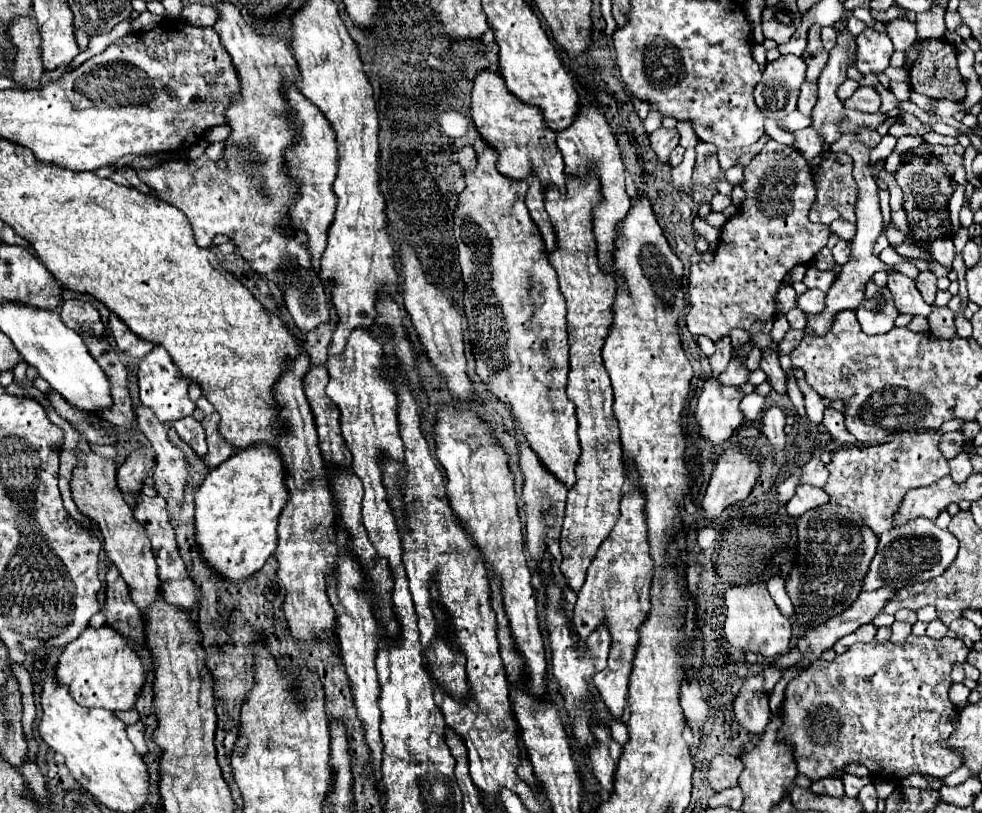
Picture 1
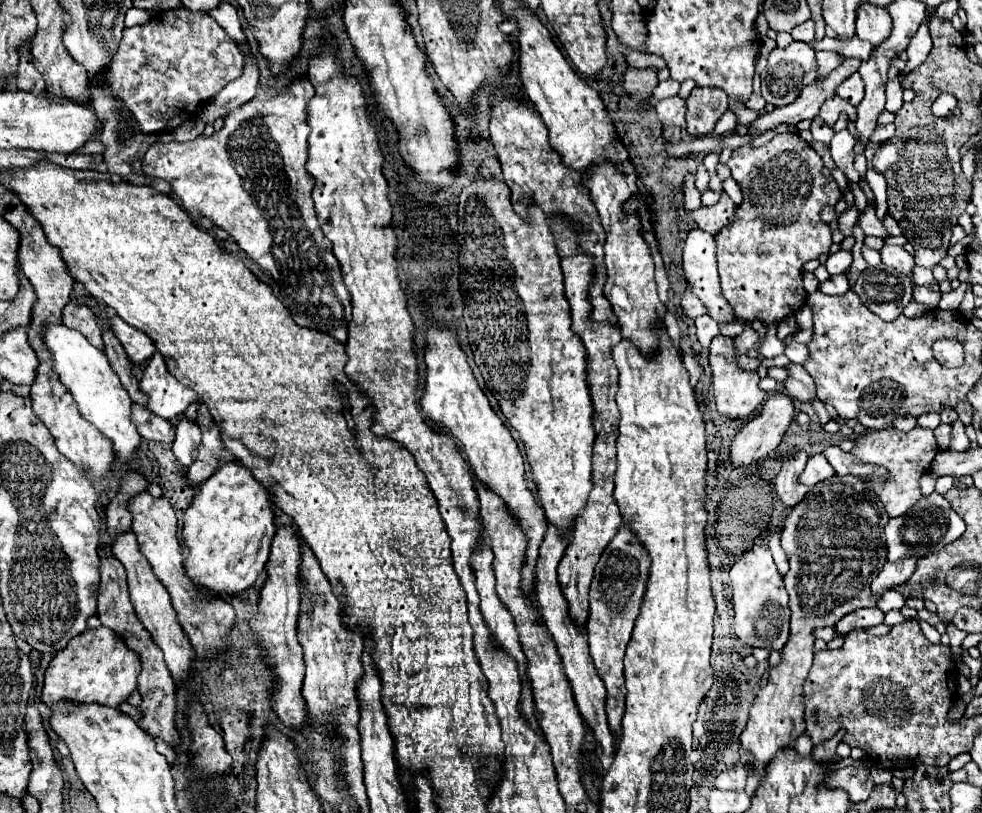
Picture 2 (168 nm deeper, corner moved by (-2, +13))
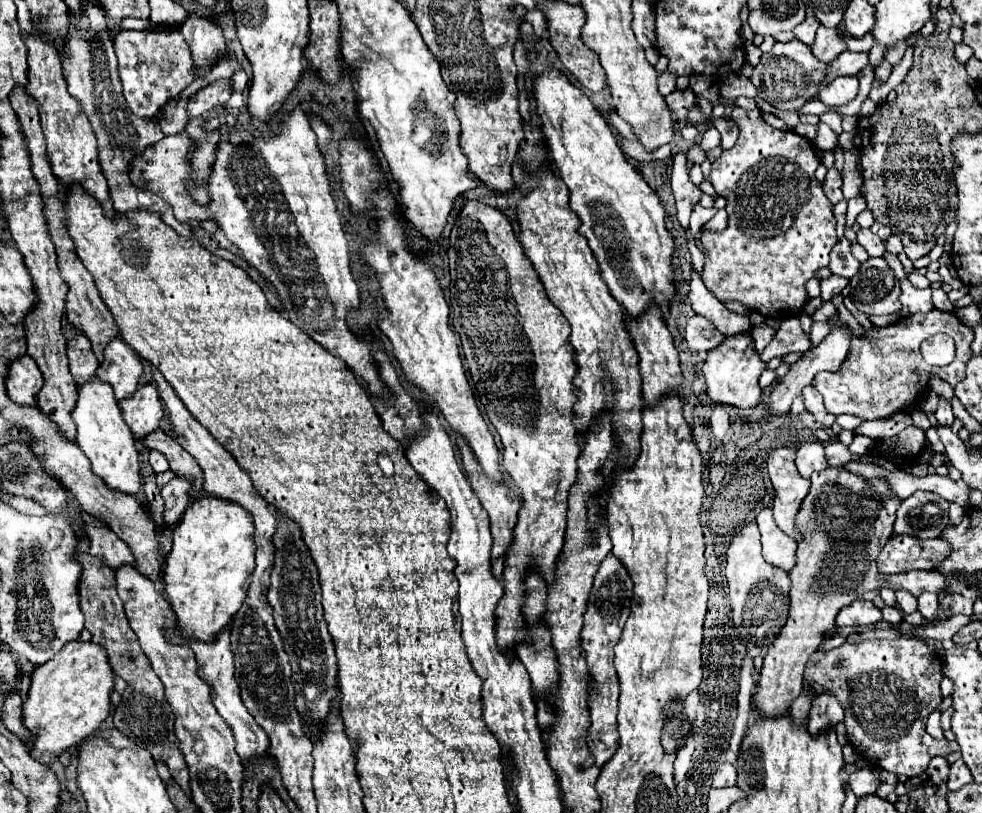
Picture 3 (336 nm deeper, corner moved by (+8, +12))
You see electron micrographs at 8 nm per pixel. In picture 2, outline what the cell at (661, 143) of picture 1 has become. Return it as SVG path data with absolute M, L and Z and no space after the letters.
M679 97L663 99L655 105L659 123L663 127L685 127L685 101Z

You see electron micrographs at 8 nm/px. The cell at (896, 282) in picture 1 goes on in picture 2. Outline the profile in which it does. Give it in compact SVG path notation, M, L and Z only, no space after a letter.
M885 245L881 249L881 259L883 259L885 265L891 265L895 271L899 271L899 273L903 273L907 277L913 275L913 267L915 267L913 257L903 247L889 247L889 245Z

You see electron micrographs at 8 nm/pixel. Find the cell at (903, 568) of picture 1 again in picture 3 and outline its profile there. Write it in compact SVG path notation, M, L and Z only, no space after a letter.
M915 492L897 510L895 534L911 534L921 540L937 538L949 522L949 502L933 492Z

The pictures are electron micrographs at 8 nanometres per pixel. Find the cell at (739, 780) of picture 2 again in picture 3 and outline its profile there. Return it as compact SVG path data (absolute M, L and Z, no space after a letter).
M725 762L725 764L719 764L717 772L713 774L713 788L725 788L725 786L733 786L737 780L737 772L735 772L735 766Z

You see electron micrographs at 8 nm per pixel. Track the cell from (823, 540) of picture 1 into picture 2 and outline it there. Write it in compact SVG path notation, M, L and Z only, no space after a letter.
M833 475L827 481L821 481L819 485L811 487L807 491L807 497L799 505L791 509L785 521L785 529L781 535L781 545L789 557L791 569L787 571L785 589L789 593L789 607L791 607L791 635L789 641L783 647L783 661L771 669L771 677L765 687L755 697L755 703L749 713L747 727L743 729L739 741L741 749L753 757L749 765L745 765L747 773L755 773L765 777L767 763L777 755L781 749L789 749L795 745L795 741L805 733L805 719L803 719L803 681L811 669L813 661L813 641L811 635L813 629L819 625L835 625L841 617L845 617L851 611L857 611L859 607L873 607L877 597L871 595L871 581L885 565L885 533L883 527L887 525L889 515L885 513L883 505L877 501L877 497L865 489L865 485L859 481L859 477L839 477Z

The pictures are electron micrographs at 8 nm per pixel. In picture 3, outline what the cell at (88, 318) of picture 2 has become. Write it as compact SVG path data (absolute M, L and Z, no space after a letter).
M77 334L67 342L67 358L69 358L69 368L77 386L81 386L85 378L95 376L99 362L91 350L91 342L83 334Z

